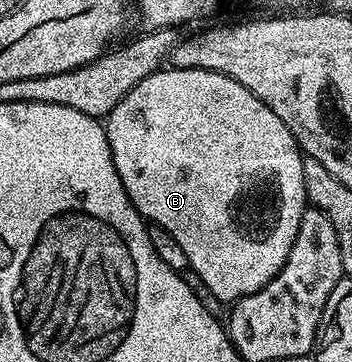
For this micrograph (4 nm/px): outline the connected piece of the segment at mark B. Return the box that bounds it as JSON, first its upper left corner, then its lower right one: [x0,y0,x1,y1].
[105,68,304,304]

